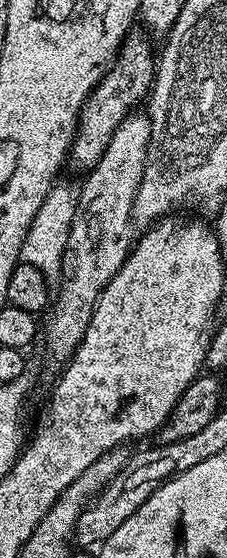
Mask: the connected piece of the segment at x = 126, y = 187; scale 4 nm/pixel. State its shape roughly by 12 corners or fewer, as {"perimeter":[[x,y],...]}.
{"perimeter":[[150,115],[117,126],[77,192],[47,352],[75,355],[133,247]]}

